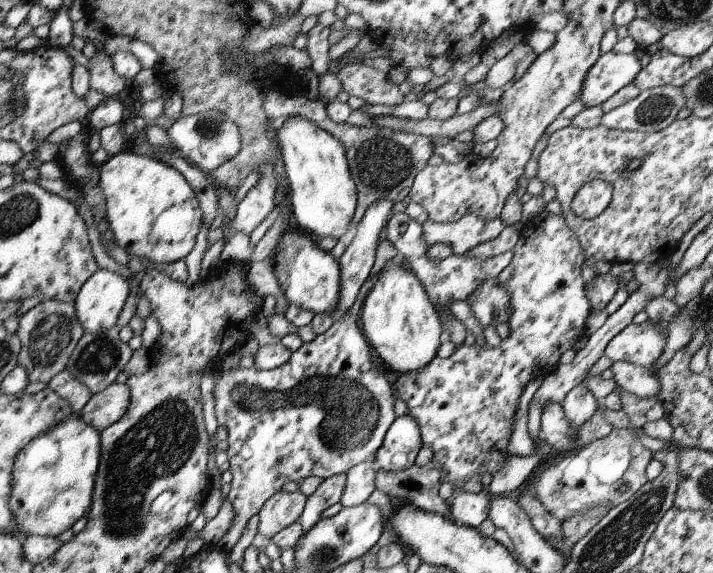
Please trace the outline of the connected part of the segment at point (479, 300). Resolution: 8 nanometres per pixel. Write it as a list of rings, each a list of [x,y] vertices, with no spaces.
[[[489,278],[467,300],[473,316],[481,326],[493,326],[493,322],[509,322],[511,302],[507,290],[497,284],[497,278]]]

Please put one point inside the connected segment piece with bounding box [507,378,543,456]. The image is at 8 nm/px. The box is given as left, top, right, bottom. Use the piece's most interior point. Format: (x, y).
(520, 444)

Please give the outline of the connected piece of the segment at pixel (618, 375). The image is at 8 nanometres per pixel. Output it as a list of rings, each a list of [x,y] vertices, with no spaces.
[[[615,362],[611,366],[613,380],[621,392],[635,394],[639,398],[655,398],[661,390],[655,374],[649,374],[645,368],[631,362]]]

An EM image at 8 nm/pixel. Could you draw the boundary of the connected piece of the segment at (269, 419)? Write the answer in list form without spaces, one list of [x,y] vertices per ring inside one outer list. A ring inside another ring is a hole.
[[[363,296],[351,306],[351,310],[337,322],[333,322],[321,336],[313,338],[307,344],[301,344],[291,360],[281,364],[275,370],[255,370],[255,368],[235,368],[221,372],[219,378],[213,378],[213,410],[219,426],[227,430],[227,462],[229,472],[233,474],[231,490],[227,500],[233,508],[233,520],[227,528],[227,534],[221,536],[219,548],[229,554],[233,544],[239,540],[247,520],[253,514],[259,514],[261,506],[277,492],[285,482],[299,484],[305,478],[323,478],[337,474],[347,474],[355,464],[375,458],[387,428],[395,422],[393,404],[395,392],[387,384],[385,374],[379,372],[373,362],[369,362],[369,344],[359,328],[359,312],[363,306]]]

